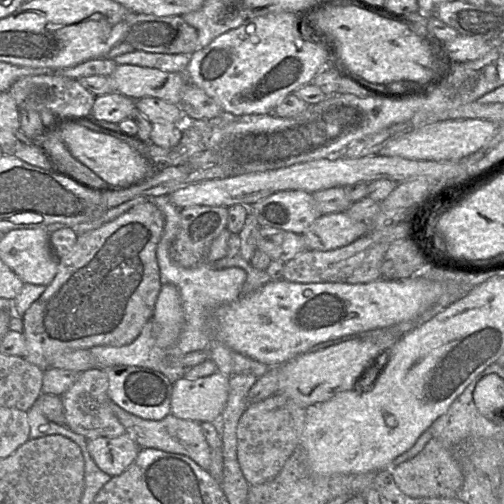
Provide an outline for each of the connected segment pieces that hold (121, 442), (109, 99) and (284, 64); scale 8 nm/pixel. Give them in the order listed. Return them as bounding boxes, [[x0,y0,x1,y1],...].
[[87,433,140,477],[90,92,135,124],[185,12,328,117]]

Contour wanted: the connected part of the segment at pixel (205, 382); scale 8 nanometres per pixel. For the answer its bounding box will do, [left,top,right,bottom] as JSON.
[171,371,229,422]

